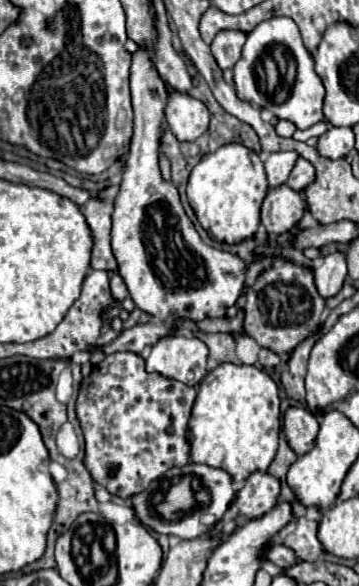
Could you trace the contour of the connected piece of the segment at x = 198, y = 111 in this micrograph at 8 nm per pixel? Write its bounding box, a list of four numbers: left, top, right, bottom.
[164,91,210,141]

